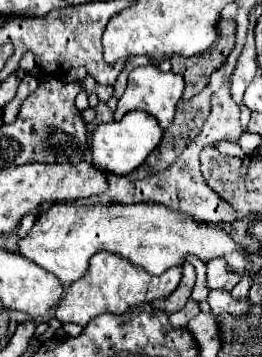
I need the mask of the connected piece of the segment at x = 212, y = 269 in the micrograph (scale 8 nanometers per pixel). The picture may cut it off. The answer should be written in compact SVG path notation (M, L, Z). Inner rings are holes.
M216 258L216 260L210 260L208 262L208 288L210 290L220 288L220 290L230 292L240 280L242 280L242 276L240 274L234 274L226 266L226 262L222 262L222 258Z

